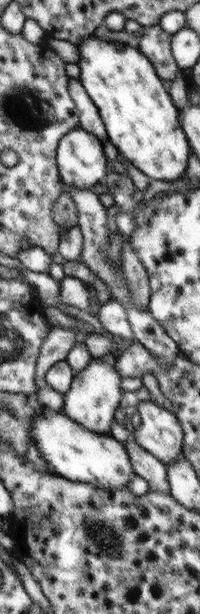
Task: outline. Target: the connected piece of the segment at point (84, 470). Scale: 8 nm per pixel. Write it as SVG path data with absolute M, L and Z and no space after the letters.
M43 407L41 414L33 416L31 436L43 457L52 465L56 474L72 482L86 482L87 484L95 484L95 486L99 486L104 490L115 490L115 488L129 485L135 475L130 457L122 442L114 439L110 434L92 432L80 426L66 412L63 412L63 409L51 410L50 408Z

